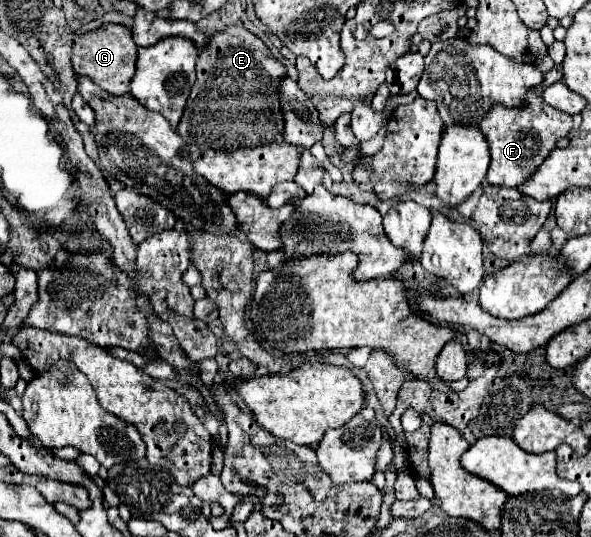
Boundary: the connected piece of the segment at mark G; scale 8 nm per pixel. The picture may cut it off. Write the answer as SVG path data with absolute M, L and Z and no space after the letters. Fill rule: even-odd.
M106 23L96 31L88 31L82 37L74 39L72 49L72 67L76 75L92 77L104 91L112 95L124 95L130 91L130 79L136 71L136 49L138 45L132 39L132 29L126 25Z

